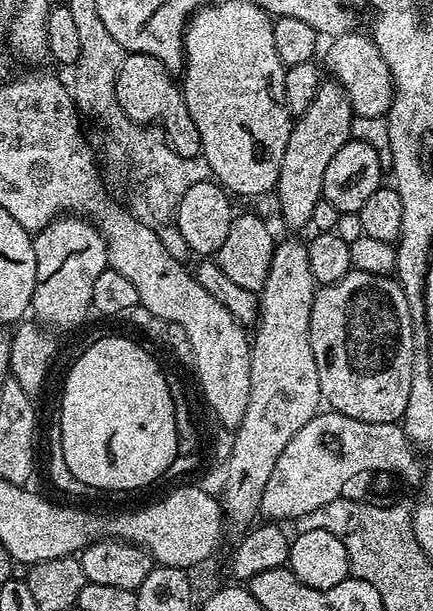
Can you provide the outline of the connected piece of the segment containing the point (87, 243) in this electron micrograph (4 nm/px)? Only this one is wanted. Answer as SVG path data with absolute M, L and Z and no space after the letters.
M62 217L54 219L33 235L33 248L37 262L37 284L31 311L37 314L34 315L36 322L58 332L79 326L85 314L90 314L95 280L99 273L109 267L105 238L88 218Z

